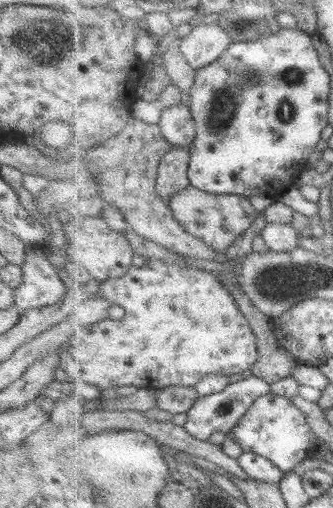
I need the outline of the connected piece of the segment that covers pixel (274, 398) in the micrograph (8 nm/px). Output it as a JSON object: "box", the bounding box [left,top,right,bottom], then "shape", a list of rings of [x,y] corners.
{"box":[231,392,317,473],"shape":[[[273,392],[257,399],[231,434],[245,452],[251,451],[268,457],[286,473],[294,471],[305,459],[311,457],[311,451],[315,453],[317,449],[317,436],[307,423],[307,415],[291,402],[291,398]]]}

